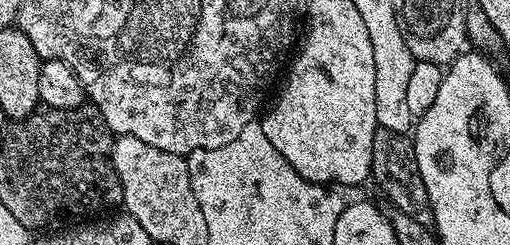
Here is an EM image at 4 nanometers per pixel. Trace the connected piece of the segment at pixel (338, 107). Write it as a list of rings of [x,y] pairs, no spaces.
[[[351,38],[351,46],[347,46],[351,48],[349,58],[345,52],[333,52],[321,64],[313,64],[298,47],[273,109],[260,117],[259,123],[269,133],[271,146],[311,183],[335,186],[361,184],[370,179],[373,139],[379,125],[375,110],[375,54],[372,52],[369,62],[363,62],[366,38]]]

